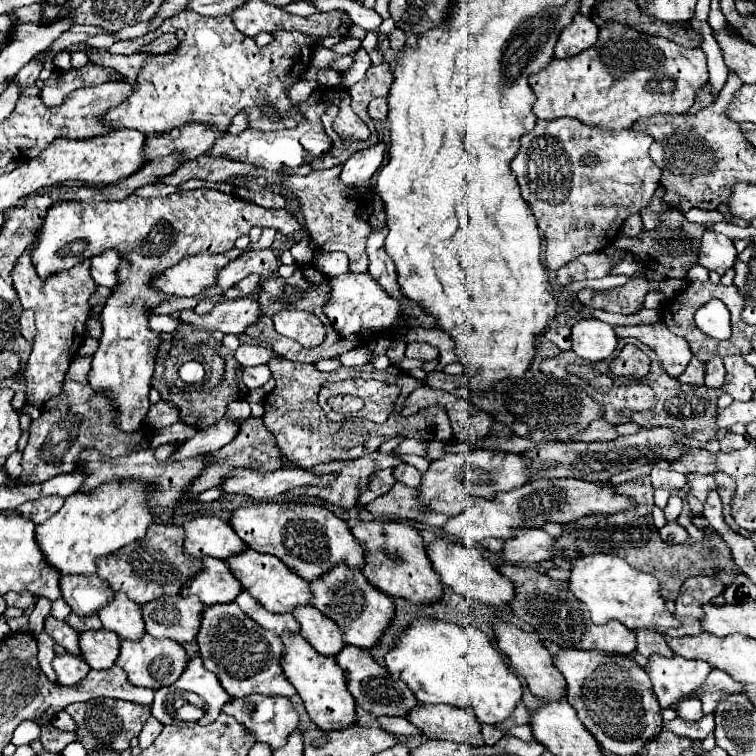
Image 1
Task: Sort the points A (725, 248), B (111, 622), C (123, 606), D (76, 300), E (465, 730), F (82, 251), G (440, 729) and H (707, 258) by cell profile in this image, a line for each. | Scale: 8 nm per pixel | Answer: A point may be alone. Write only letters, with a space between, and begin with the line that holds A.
A H
B C
D
E G
F

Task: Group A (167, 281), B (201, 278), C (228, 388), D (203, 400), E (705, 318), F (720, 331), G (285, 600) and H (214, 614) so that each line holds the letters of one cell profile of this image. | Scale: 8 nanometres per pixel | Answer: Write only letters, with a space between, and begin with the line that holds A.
A B
C D
E F
G
H

